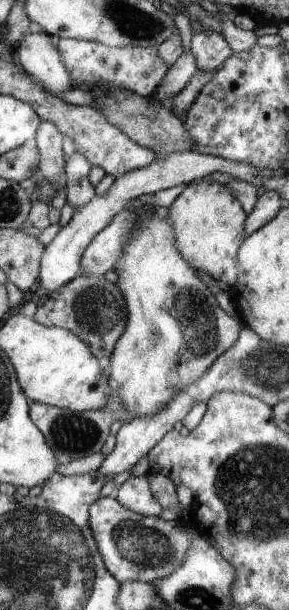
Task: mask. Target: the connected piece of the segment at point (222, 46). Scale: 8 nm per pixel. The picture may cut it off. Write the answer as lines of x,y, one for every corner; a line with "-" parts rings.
193,30
190,47
196,56
197,71
209,74
234,53
221,34
205,30

